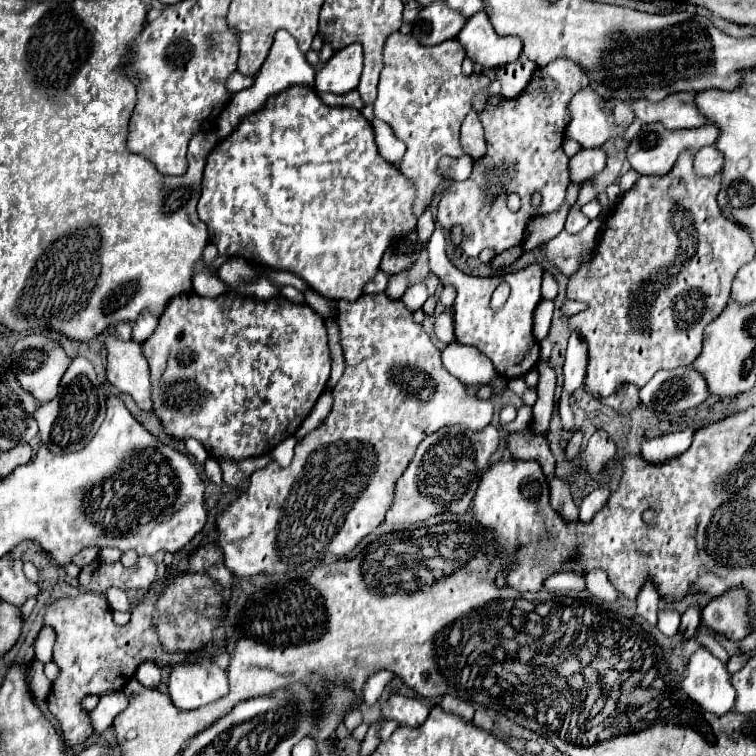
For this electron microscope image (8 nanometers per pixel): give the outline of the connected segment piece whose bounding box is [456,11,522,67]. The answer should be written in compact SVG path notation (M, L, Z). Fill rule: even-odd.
M478 11L470 17L456 39L466 49L468 57L482 67L502 67L516 61L522 51L518 37L502 37L494 31L486 11Z

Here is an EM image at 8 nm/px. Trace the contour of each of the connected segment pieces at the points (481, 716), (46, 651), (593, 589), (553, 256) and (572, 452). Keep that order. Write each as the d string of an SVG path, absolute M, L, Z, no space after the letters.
M478 709L476 713L474 713L474 719L472 719L472 723L476 725L476 727L482 727L482 729L486 729L486 731L490 731L492 729L492 717L484 711L484 709Z
M42 627L42 631L38 633L36 641L34 641L34 651L36 651L36 661L40 663L48 663L52 659L52 647L56 641L56 633L50 627Z
M592 569L584 573L584 581L586 581L586 589L604 601L616 601L618 591L614 589L614 585L608 581L606 573L602 569Z
M590 221L582 233L570 235L568 231L560 231L556 237L546 241L546 257L556 271L564 275L572 275L578 269L578 259L584 249L592 249L598 241L598 229L602 221Z
M576 431L576 433L572 435L572 439L568 441L568 447L564 449L566 461L574 461L574 459L576 459L576 455L580 453L580 445L582 445L582 431Z

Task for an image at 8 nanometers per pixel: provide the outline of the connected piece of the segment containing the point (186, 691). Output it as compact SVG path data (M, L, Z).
M212 659L180 663L170 669L168 693L178 709L196 709L228 693L226 671Z

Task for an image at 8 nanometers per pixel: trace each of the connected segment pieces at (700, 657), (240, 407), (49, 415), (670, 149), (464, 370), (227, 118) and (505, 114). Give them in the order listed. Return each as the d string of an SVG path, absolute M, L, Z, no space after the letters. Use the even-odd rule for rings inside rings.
M698 649L690 657L680 687L692 701L710 713L728 713L736 701L726 663L708 649Z
M194 293L174 297L174 301L170 301L168 309L162 313L158 329L150 335L148 341L144 341L142 351L152 373L154 413L162 421L164 429L178 439L188 439L188 437L198 439L208 449L208 453L216 459L242 459L242 457L258 457L270 453L278 445L278 441L284 441L298 431L298 427L314 407L316 399L326 389L326 381L330 377L330 349L328 349L324 319L318 313L314 313L308 305L294 305L282 295L272 297L270 301L250 301L250 297L234 297L232 293L224 293L214 299L208 297L204 299Z
M74 357L72 365L68 367L68 371L60 381L58 395L52 401L42 403L36 409L34 417L38 421L40 439L52 453L74 453L88 445L90 437L94 437L100 423L104 421L104 413L106 413L106 395L96 379L94 365L84 357Z
M648 123L640 129L640 133L630 141L628 147L628 161L632 165L632 169L640 175L664 175L670 171L670 167L674 165L676 157L680 151L688 149L688 151L698 151L706 145L714 145L718 139L720 131L714 123L706 123L698 129L676 129L670 131L666 129L662 123Z
M458 341L446 345L446 349L442 351L442 365L464 385L492 383L494 393L506 389L506 379L502 379L496 373L492 361L486 355L482 355L476 347L468 347Z
M278 31L262 69L254 77L254 85L248 89L242 89L240 93L234 93L228 107L222 111L222 115L218 119L218 139L226 137L226 133L232 133L234 125L238 125L238 121L242 121L242 117L246 117L246 113L254 113L254 109L262 109L262 105L266 103L266 97L280 93L282 89L288 89L290 85L312 85L314 75L316 75L316 71L306 61L306 55L300 53L296 39L288 31Z
M554 61L554 65L548 65L546 69L536 69L534 77L530 79L526 91L522 91L516 99L504 101L500 109L484 109L480 113L480 121L486 131L486 143L488 151L484 157L480 157L474 163L474 171L470 179L462 183L450 183L450 187L442 193L442 199L438 203L438 223L444 229L452 229L454 225L460 225L464 229L464 241L462 241L462 251L468 257L478 257L484 249L492 249L496 255L518 247L524 243L528 225L536 217L550 215L558 211L564 201L566 201L566 187L570 183L568 179L568 157L562 151L562 139L564 139L564 127L568 121L568 103L570 97L580 89L586 87L586 75L582 69L572 65L572 61ZM538 191L542 195L540 207L530 207L530 195ZM506 193L516 193L522 199L520 211L512 213L504 201Z

